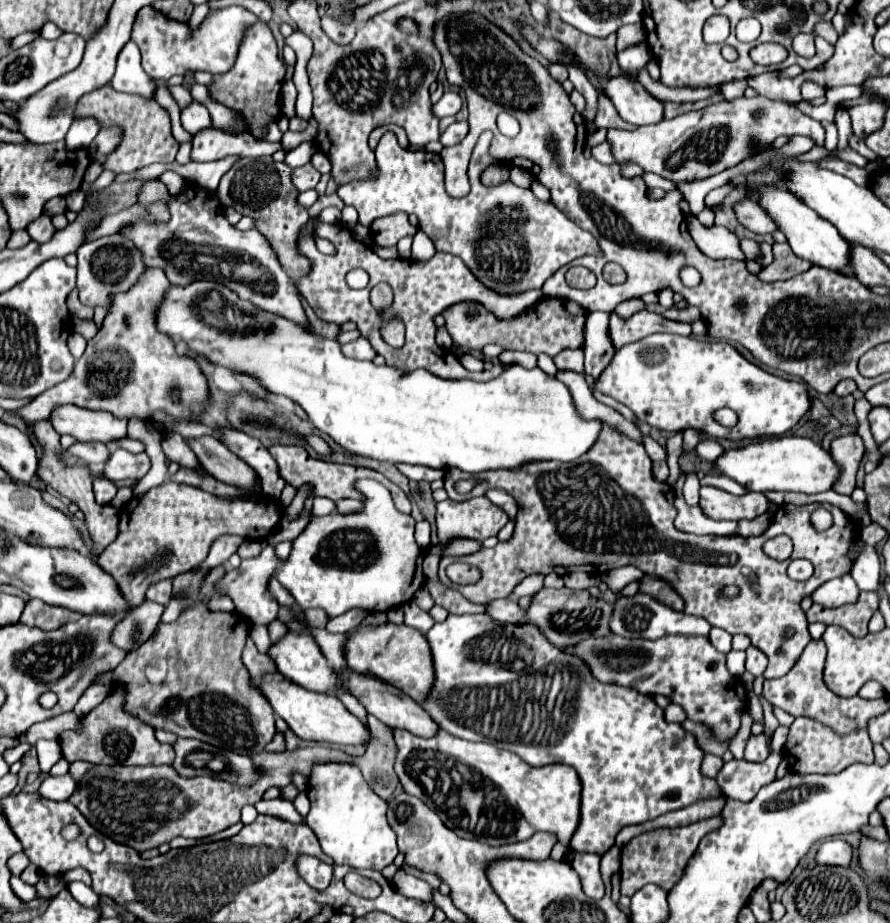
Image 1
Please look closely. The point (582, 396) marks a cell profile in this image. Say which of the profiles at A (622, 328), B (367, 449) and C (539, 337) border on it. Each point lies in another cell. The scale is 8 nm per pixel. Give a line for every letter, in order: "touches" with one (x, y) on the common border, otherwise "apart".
A: apart
B: touches (572, 399)
C: touches (570, 369)

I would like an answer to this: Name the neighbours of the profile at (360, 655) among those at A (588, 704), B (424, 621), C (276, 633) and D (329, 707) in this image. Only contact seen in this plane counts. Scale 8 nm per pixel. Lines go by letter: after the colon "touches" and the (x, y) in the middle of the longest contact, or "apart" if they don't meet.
A: touches (432, 668)
B: touches (414, 628)
C: apart
D: apart

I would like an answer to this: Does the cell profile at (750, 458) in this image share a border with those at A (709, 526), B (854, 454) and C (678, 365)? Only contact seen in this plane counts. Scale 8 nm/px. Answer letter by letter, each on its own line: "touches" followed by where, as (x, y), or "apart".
A: apart
B: touches (838, 466)
C: touches (775, 436)

